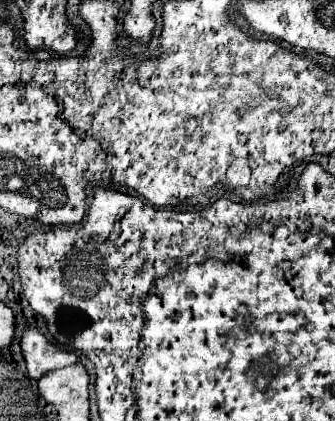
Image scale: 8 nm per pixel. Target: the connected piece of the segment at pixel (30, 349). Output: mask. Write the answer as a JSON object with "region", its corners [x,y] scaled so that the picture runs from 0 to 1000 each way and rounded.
{"region":[[[81,779],[63,803],[63,831],[81,860],[87,893],[99,903],[128,898],[128,888],[194,874],[236,860],[236,846],[212,836],[188,836],[170,822],[158,822],[110,779]]]}

